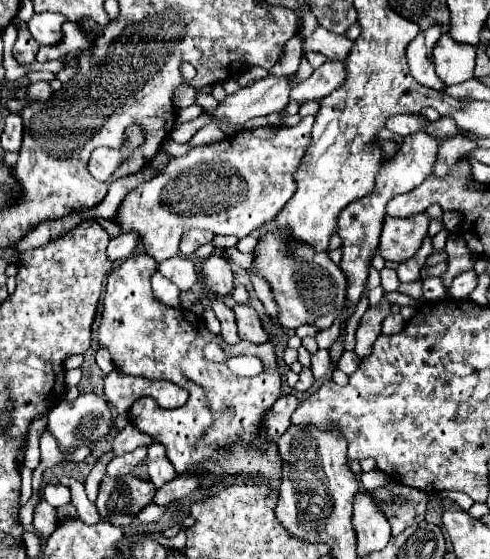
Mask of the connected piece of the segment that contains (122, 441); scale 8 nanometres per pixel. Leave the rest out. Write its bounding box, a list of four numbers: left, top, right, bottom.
[113,423,153,455]

